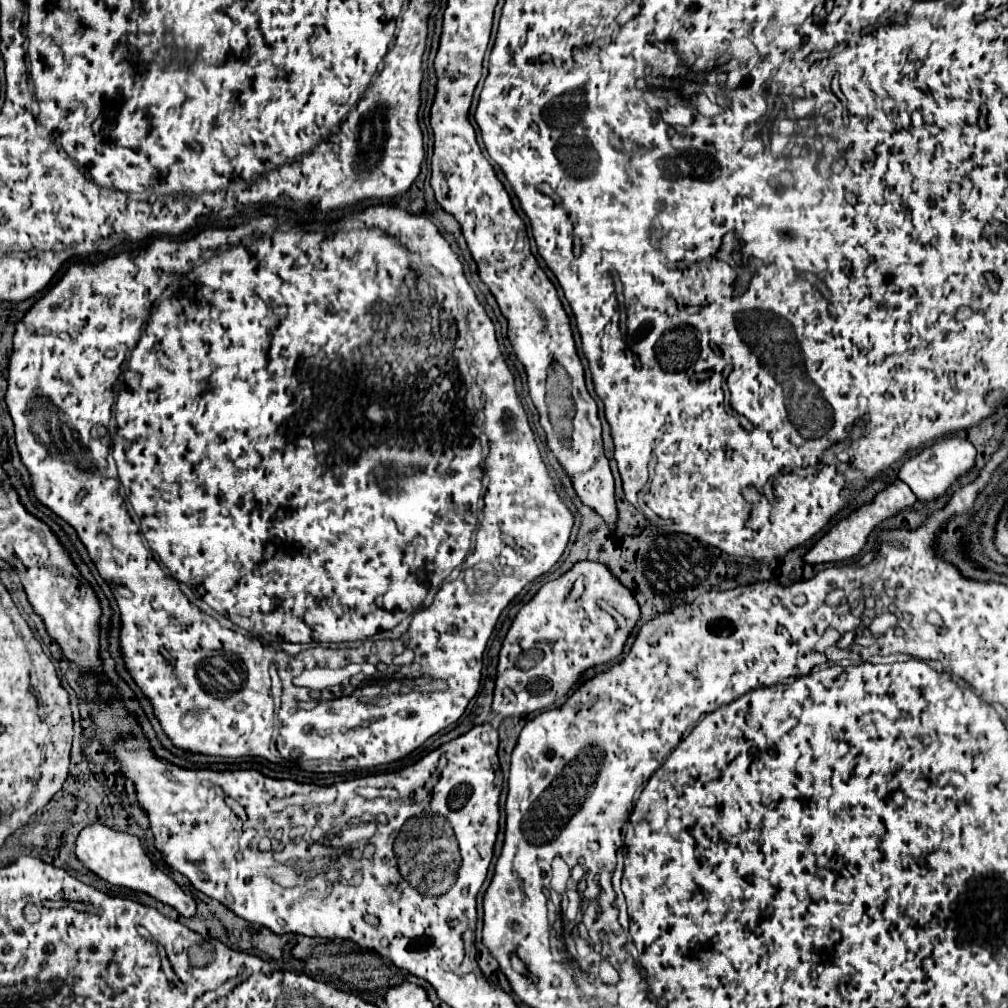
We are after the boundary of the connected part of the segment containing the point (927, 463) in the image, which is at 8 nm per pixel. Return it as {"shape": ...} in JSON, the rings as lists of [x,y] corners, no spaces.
{"shape":[[[953,436],[953,438],[943,438],[943,440],[935,442],[933,446],[927,446],[921,452],[917,452],[915,456],[907,458],[901,464],[897,476],[899,476],[899,480],[903,480],[911,488],[911,492],[919,500],[929,502],[929,500],[941,496],[941,494],[945,494],[959,476],[963,476],[965,472],[969,472],[973,468],[973,464],[975,464],[973,444],[969,440],[965,440],[965,438]]]}

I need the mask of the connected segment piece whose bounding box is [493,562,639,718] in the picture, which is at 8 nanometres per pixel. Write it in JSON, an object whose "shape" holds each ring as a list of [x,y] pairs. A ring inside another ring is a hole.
{"shape":[[[575,564],[561,578],[547,582],[533,600],[519,610],[507,638],[503,640],[493,693],[497,714],[501,718],[531,714],[555,704],[557,698],[567,696],[587,668],[605,664],[623,652],[629,632],[635,628],[637,620],[639,606],[635,604],[635,598],[623,590],[603,564]],[[527,646],[543,652],[535,670],[529,672],[517,668],[517,658],[527,652]]]}

